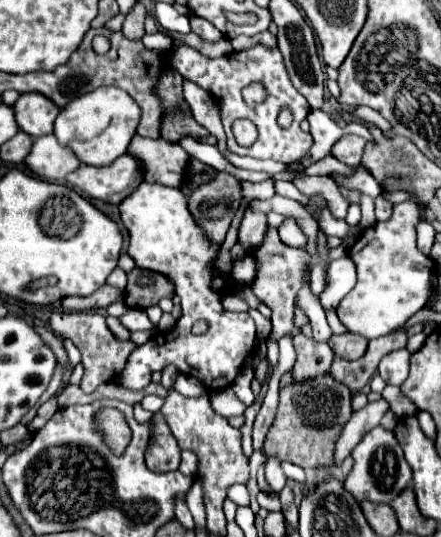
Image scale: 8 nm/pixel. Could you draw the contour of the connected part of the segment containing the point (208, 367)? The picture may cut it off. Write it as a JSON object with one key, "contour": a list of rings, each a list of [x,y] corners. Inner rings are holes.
{"contour":[[[142,183],[130,197],[120,203],[122,223],[130,233],[128,253],[140,269],[168,275],[174,293],[182,299],[182,317],[172,331],[154,335],[146,345],[134,349],[126,369],[118,375],[118,383],[128,389],[144,389],[154,371],[166,365],[176,365],[184,375],[196,377],[206,389],[218,391],[236,379],[246,359],[254,353],[256,327],[248,313],[232,313],[222,307],[222,295],[230,289],[212,289],[212,263],[220,245],[212,243],[206,233],[194,223],[188,211],[188,199],[180,189],[158,183]],[[196,321],[208,321],[204,335],[194,335],[190,329]],[[210,325],[214,327],[210,331]]]}

